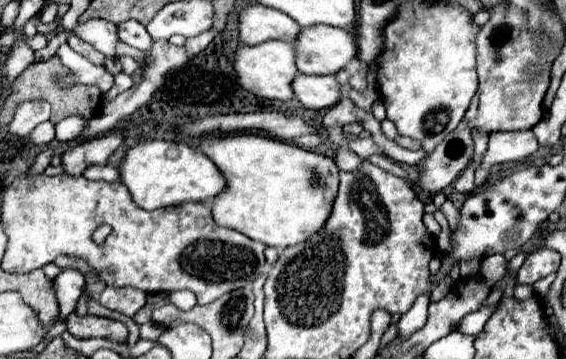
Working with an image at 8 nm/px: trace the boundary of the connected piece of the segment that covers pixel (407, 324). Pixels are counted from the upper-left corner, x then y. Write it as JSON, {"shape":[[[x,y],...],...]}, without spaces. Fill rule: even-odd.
{"shape":[[[421,295],[413,307],[401,315],[397,323],[397,337],[399,339],[409,339],[421,325],[425,325],[427,319],[427,307],[429,307],[429,295]]]}

